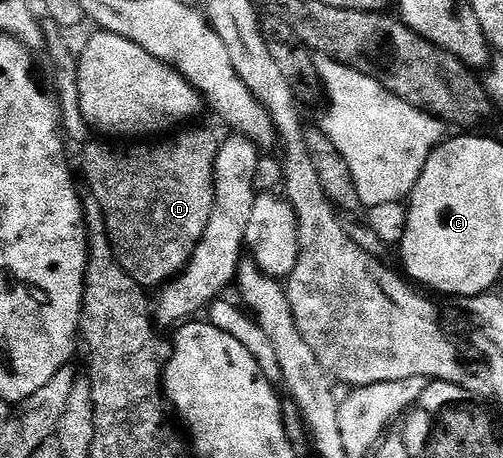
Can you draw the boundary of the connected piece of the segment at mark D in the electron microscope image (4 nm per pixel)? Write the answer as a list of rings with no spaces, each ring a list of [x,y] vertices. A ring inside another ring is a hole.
[[[190,129],[187,133],[182,133],[179,137],[172,138],[171,141],[158,139],[153,143],[107,143],[102,139],[94,140],[98,141],[94,141],[91,145],[86,145],[82,149],[82,173],[86,176],[87,187],[90,188],[87,189],[89,196],[94,197],[96,203],[100,203],[100,207],[104,211],[106,234],[112,243],[112,251],[116,255],[120,267],[124,267],[124,271],[128,275],[132,275],[134,282],[143,287],[151,287],[150,285],[161,287],[167,281],[173,281],[192,259],[192,255],[208,227],[208,219],[214,210],[214,168],[216,167],[216,155],[218,154],[220,137],[217,137],[214,133],[209,133],[206,129]]]

